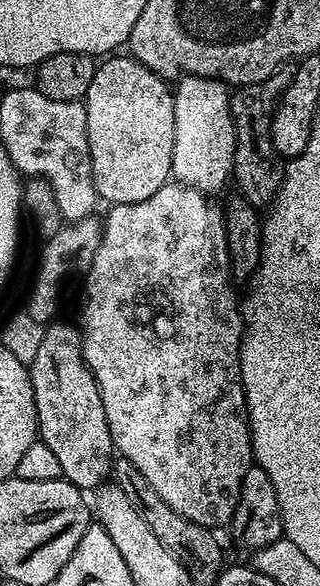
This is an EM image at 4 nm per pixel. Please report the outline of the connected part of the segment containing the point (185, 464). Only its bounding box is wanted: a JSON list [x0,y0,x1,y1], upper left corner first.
[80,182,254,530]

